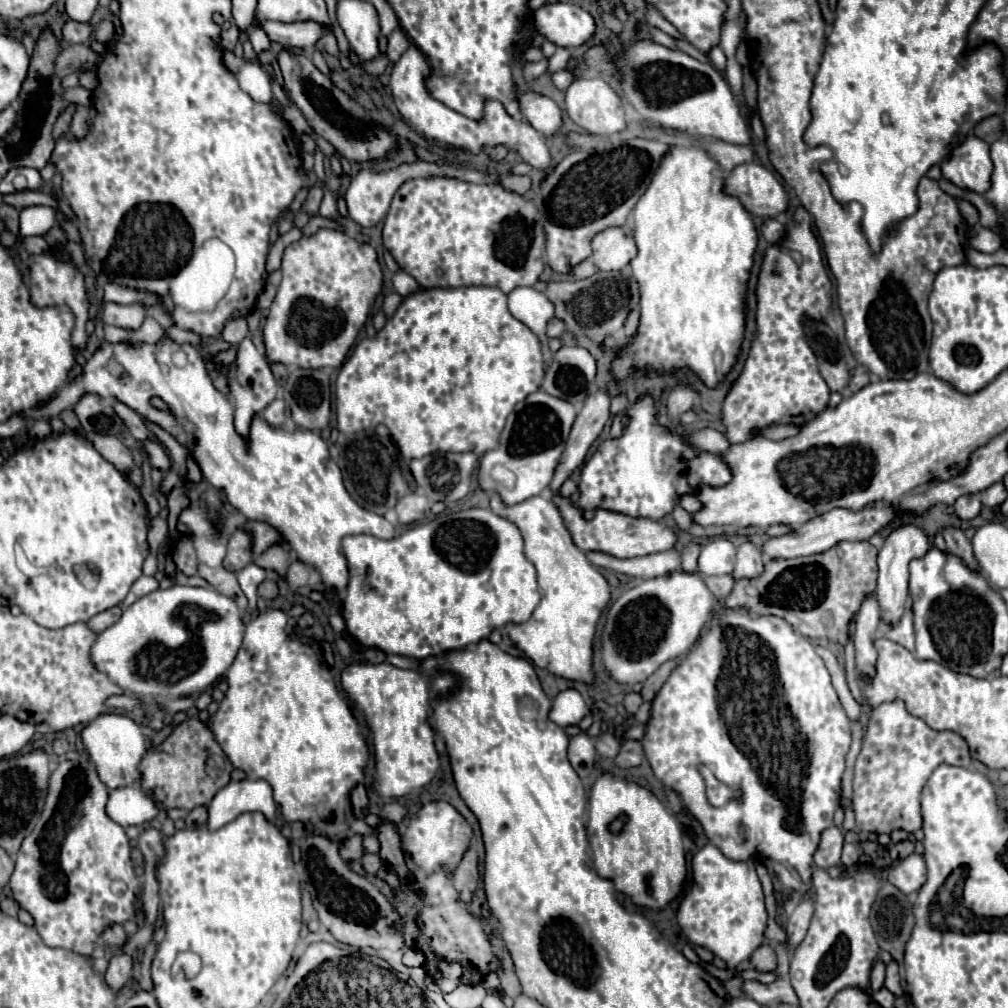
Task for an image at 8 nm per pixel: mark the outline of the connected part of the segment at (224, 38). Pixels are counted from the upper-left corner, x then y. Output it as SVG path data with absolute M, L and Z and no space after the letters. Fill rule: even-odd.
M231 24L227 30L221 32L221 46L223 46L225 50L235 50L237 40L239 40L239 30L237 30L237 26Z

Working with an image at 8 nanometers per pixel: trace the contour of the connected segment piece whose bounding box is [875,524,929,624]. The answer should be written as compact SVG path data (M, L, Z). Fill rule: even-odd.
M905 524L899 526L897 530L893 530L883 548L879 550L879 578L877 578L877 602L881 608L881 618L885 624L897 624L903 616L905 610L905 602L909 598L909 562L915 558L923 558L929 550L929 540L925 536L925 532L913 524Z

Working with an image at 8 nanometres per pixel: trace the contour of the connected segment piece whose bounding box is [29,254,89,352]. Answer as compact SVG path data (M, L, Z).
M31 256L29 258L29 272L31 272L31 282L29 282L29 292L31 292L31 302L37 308L45 306L65 306L75 314L75 328L71 332L71 340L75 348L81 352L85 350L87 344L87 314L89 314L89 298L85 290L85 276L83 272L69 260L59 260L57 256Z

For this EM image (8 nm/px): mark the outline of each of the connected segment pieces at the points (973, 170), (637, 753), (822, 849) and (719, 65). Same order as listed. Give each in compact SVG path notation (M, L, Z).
M967 134L951 156L941 162L941 172L943 178L951 180L955 186L985 194L985 190L991 186L993 172L989 144L975 134Z
M627 740L621 744L619 754L613 758L613 764L617 768L633 768L643 762L643 750L637 740Z
M835 826L827 828L821 836L821 844L815 852L815 864L819 868L839 866L841 862L841 848L843 848L843 832Z
M715 46L715 48L709 52L709 60L713 62L713 66L715 66L717 70L725 72L725 62L727 62L727 58L725 58L725 54L723 54L723 50L721 50L719 46Z

